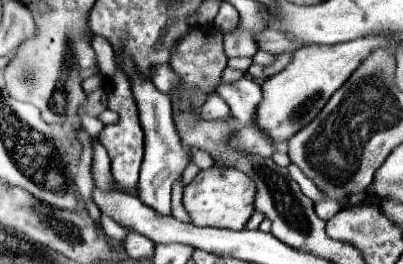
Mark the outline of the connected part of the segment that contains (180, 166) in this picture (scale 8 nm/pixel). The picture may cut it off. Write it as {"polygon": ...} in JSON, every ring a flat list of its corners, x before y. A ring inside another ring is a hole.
{"polygon":[[143,77,135,79,135,99,139,105,139,119,141,127,145,131,145,157,141,163,141,177,139,177,139,199,153,207,157,213,169,215,171,213,171,189,173,183,183,175,187,163,189,163,189,153,181,145,179,133,173,123,173,109,171,109,171,99,169,95,161,93,155,89,153,83,143,81]]}

